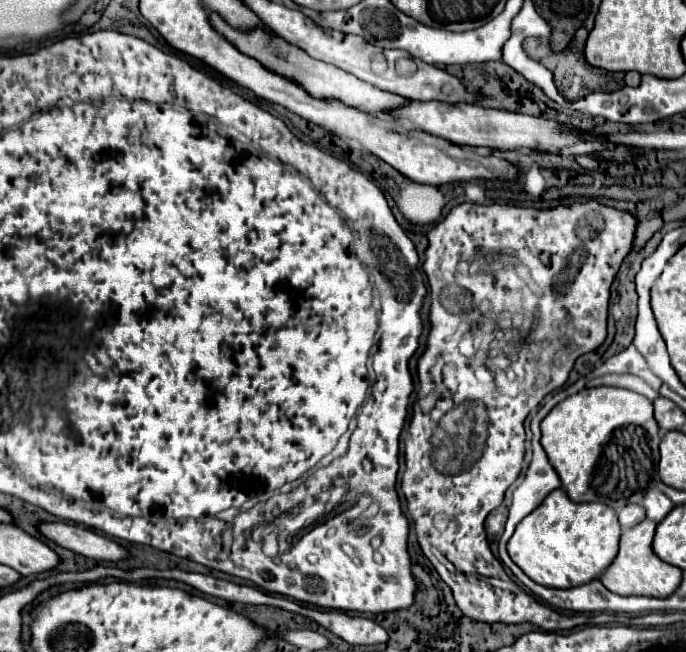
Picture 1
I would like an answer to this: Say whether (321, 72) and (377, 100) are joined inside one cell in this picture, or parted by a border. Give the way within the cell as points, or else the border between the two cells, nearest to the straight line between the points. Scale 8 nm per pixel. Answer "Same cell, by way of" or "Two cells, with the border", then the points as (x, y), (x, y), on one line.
Same cell, by way of (349, 89)

